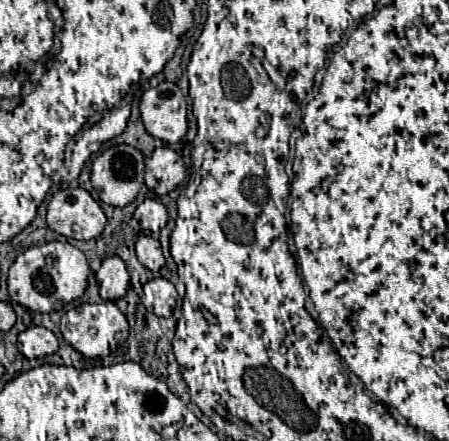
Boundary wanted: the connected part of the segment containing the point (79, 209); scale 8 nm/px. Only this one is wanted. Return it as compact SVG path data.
M82 188L60 190L48 204L48 226L66 238L92 240L102 234L106 216L100 204Z

